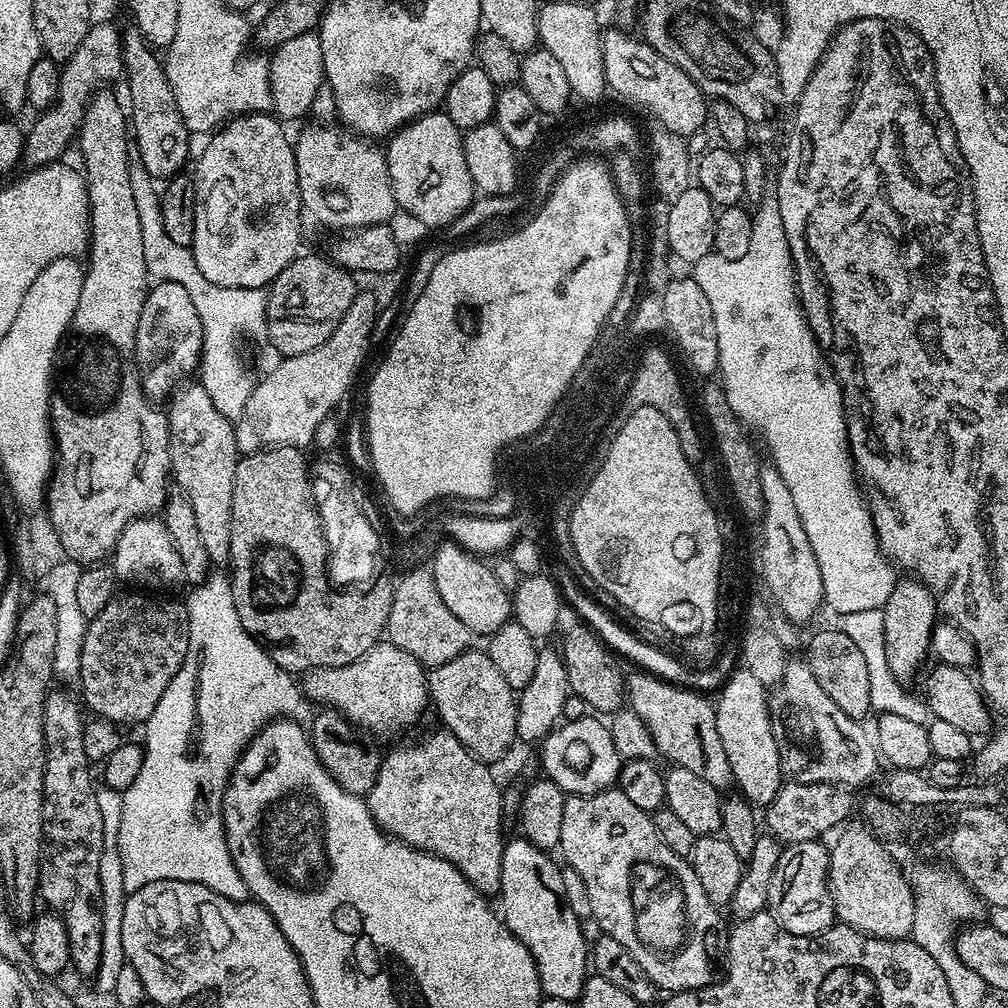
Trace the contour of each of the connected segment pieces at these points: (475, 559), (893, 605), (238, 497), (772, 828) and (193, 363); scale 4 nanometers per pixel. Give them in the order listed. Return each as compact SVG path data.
M455 542L437 543L430 560L434 586L442 594L446 607L472 631L473 637L493 636L504 624L513 619L512 597L494 578L491 567L479 555L473 555Z
M904 578L896 583L890 598L883 607L885 616L886 659L890 670L901 682L908 679L920 668L924 655L931 649L932 628L938 621L936 597L932 591L915 578Z
M282 446L281 448L266 448L262 452L249 452L241 455L236 462L234 470L234 494L232 495L232 525L230 526L230 554L228 564L230 571L230 583L234 594L234 606L238 610L238 618L242 618L242 626L255 639L260 641L272 654L272 660L280 668L286 669L293 674L307 674L314 668L337 668L346 666L362 654L370 651L375 644L381 643L388 627L390 618L390 606L392 605L392 594L394 591L393 581L377 579L369 592L352 592L356 590L344 590L341 596L332 593L334 584L329 579L329 551L330 540L325 535L325 530L320 521L317 501L312 501L312 484L310 479L310 462L304 457L305 453L299 448Z
M785 781L767 805L767 829L784 844L821 839L838 824L843 825L850 818L848 816L851 812L853 814L855 811L856 797L851 792L851 789L841 785Z
M177 280L153 283L142 306L136 331L136 359L142 365L144 395L157 398L175 392L181 381L197 371L203 351L202 318L198 318L198 310L194 310L194 302L190 302L186 286Z

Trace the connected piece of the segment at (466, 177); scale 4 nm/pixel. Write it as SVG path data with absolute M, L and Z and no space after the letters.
M433 110L420 119L413 120L412 123L404 125L399 132L393 132L387 144L388 177L397 209L401 213L409 212L418 223L425 224L428 228L443 229L471 207L474 201L474 189L470 170L466 170L464 137L461 128L454 126L447 112Z

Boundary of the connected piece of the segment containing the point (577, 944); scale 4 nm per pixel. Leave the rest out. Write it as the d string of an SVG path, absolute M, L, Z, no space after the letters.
M517 838L509 839L504 846L502 854L502 878L500 879L500 891L498 893L499 907L502 909L502 919L512 935L522 941L530 950L530 954L536 963L540 990L545 997L553 1000L579 1001L584 981L590 975L590 944L584 941L584 932L580 929L581 917L570 910L568 903L564 901L564 887L562 886L562 868L559 863L551 860L545 849L534 846L529 840Z

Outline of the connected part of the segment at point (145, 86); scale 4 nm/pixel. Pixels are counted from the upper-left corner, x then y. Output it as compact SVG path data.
M135 26L123 29L120 37L122 46L122 58L124 59L124 70L126 81L128 80L128 100L130 105L130 132L134 137L134 148L140 151L138 163L142 165L153 178L171 178L185 171L184 163L188 160L188 136L190 137L190 125L182 118L178 102L174 98L174 90L170 86L167 74L164 73L164 65L161 57L157 55L151 44L144 39Z

